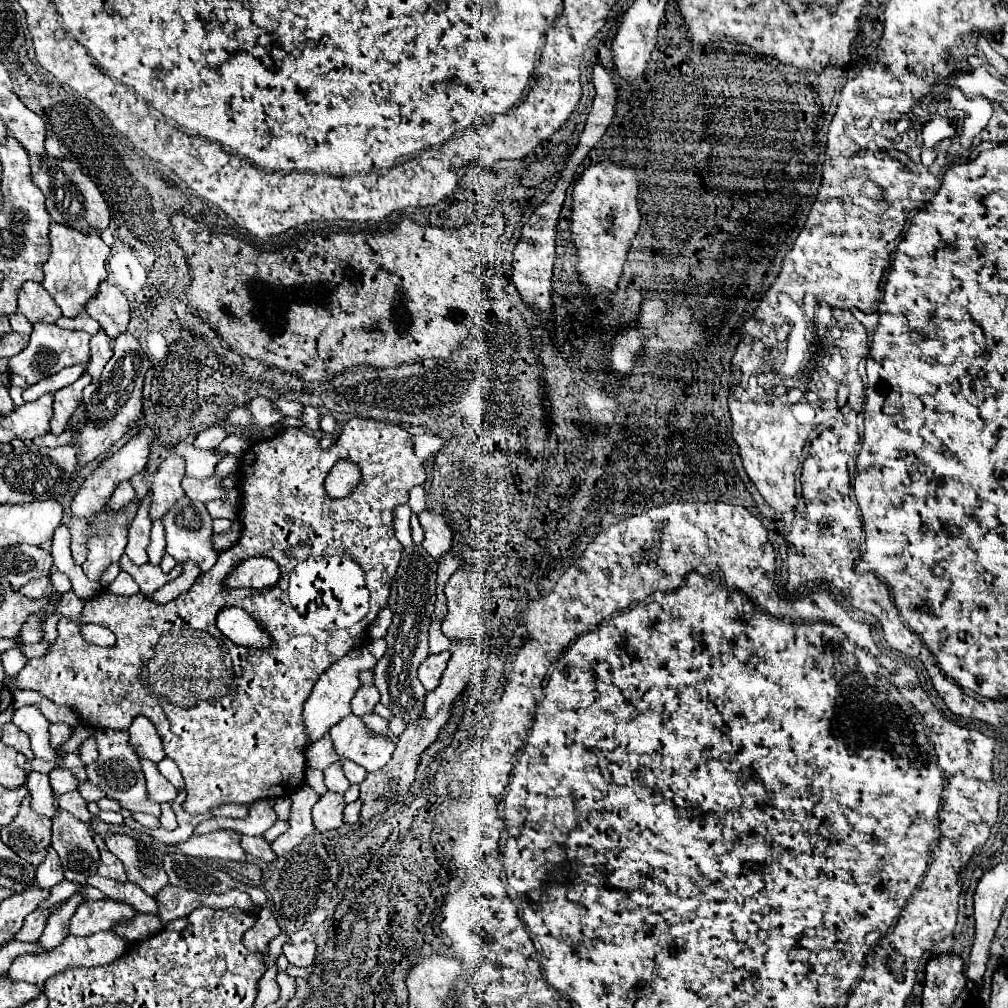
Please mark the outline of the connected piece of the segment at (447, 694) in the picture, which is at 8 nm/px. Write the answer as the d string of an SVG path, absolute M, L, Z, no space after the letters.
M453 645L451 647L451 659L449 659L449 665L441 677L441 683L435 691L427 693L425 697L425 707L423 707L423 715L419 715L419 719L415 719L415 723L409 723L407 729L401 733L399 737L399 743L393 751L393 757L391 761L375 771L375 773L367 773L367 777L363 779L361 783L361 795L359 799L363 801L363 807L361 807L361 819L371 819L373 815L377 815L379 811L383 811L387 805L391 803L399 803L407 797L409 793L409 785L413 783L415 779L415 767L417 767L417 761L419 761L419 753L437 739L439 735L439 729L445 725L447 717L449 717L449 709L451 709L451 703L457 699L457 695L463 691L463 687L467 685L467 677L469 677L469 665L463 665L463 647L469 647L469 645Z

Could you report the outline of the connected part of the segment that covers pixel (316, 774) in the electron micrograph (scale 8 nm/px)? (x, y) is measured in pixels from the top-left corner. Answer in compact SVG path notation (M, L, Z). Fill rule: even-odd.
M307 767L307 775L305 775L305 781L311 789L315 789L317 795L323 795L327 791L325 787L325 781L323 781L323 771L315 769L315 767Z

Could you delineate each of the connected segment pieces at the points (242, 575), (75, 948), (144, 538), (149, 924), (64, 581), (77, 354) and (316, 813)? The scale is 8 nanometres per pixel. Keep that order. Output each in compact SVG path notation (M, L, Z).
M245 559L241 567L233 571L233 575L227 579L231 587L253 587L263 589L271 587L279 579L279 567L273 559Z
M101 931L95 933L91 937L75 937L69 935L63 939L63 943L59 947L46 952L37 953L37 955L19 955L13 965L9 967L8 975L11 981L22 981L28 979L31 984L36 984L38 987L43 987L47 979L65 971L67 967L99 967L99 965L109 965L115 959L119 959L127 949L127 941L121 939L119 935L111 933L111 931Z
M151 491L145 495L145 499L139 503L139 511L135 519L131 521L131 531L129 531L129 543L125 547L125 553L135 565L145 565L149 561L147 557L147 545L149 545L149 531L151 531Z
M135 913L131 917L131 921L121 923L119 927L113 927L113 931L119 931L129 943L137 943L141 939L147 939L155 933L159 933L163 929L163 923L159 919L159 915L139 915Z
M57 569L51 571L49 581L51 581L51 589L55 589L55 593L61 593L61 595L63 595L63 593L67 593L67 591L71 589L71 581L69 581L69 577L63 575L63 573L59 573Z
M35 323L29 337L31 339L29 339L27 347L21 353L17 353L15 357L9 359L11 373L19 373L27 381L27 385L35 385L45 375L57 373L67 365L77 365L77 363L87 361L91 337L83 331L65 331L65 329L59 329L53 323Z
M327 791L319 801L313 805L313 823L319 833L331 831L343 825L343 809L345 801L341 793Z

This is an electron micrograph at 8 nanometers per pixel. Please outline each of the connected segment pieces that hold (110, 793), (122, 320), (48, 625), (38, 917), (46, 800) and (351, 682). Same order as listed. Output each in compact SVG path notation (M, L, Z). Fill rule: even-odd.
M95 729L93 739L97 741L99 757L97 757L95 763L85 767L87 779L93 785L97 785L105 793L105 797L119 801L121 807L125 807L129 811L141 811L141 813L149 813L149 815L159 817L161 815L159 803L149 801L147 795L145 795L145 777L141 773L141 765L137 761L137 755L131 751L127 731L121 731L121 729Z
M107 281L101 283L99 291L91 297L91 301L87 301L85 313L103 327L107 337L117 337L121 331L127 331L129 303L123 293Z
M57 613L57 615L51 615L51 617L47 617L43 623L41 623L41 633L43 633L43 639L45 641L55 641L55 637L57 637L57 621L61 619L61 615Z
M49 909L47 911L33 911L31 915L25 917L25 923L21 927L21 931L15 935L15 939L19 941L37 941L45 929L45 923L47 923L47 917L49 917Z
M29 771L27 773L27 789L31 795L31 807L39 813L39 815L47 815L53 817L55 815L55 801L53 801L53 791L49 785L49 777L37 771Z
M355 649L355 651L349 651L343 659L339 659L337 663L333 663L321 677L319 681L315 683L309 699L305 701L303 705L303 723L305 723L305 735L307 735L307 741L313 743L313 741L319 741L335 723L339 723L345 715L351 713L351 699L355 695L355 691L359 689L359 671L369 671L375 667L375 657L365 649Z

